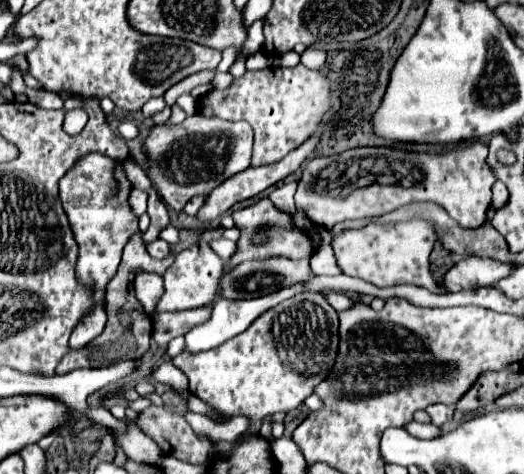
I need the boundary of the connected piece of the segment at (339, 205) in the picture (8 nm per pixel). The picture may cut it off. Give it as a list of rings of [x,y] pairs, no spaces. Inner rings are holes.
[[[473,143],[471,147],[443,155],[359,147],[339,155],[311,159],[301,173],[295,205],[305,211],[307,219],[331,229],[335,223],[347,219],[375,217],[415,201],[431,201],[441,205],[461,227],[475,229],[485,221],[495,181],[495,173],[487,163],[485,143]]]

